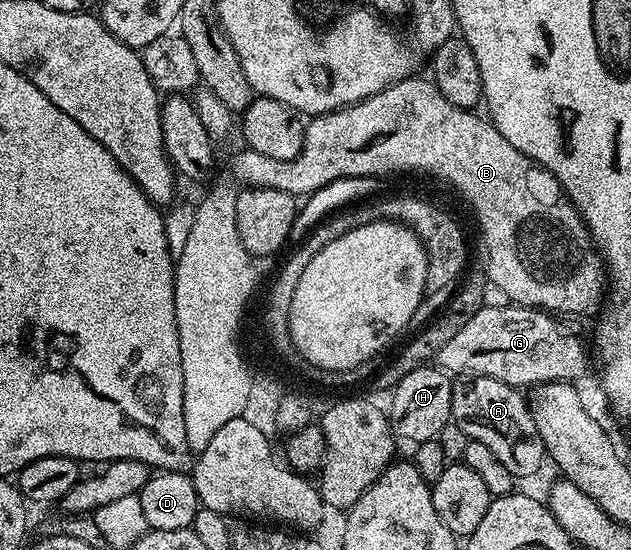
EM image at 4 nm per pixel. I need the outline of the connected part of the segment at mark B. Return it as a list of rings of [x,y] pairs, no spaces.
[[[412,76],[401,80],[352,106],[346,106],[328,114],[314,115],[306,123],[304,146],[295,159],[275,160],[271,156],[263,156],[261,153],[248,148],[241,149],[240,154],[235,154],[231,158],[230,177],[243,188],[276,190],[296,196],[315,196],[318,190],[323,190],[330,182],[339,182],[342,178],[367,178],[370,174],[391,174],[394,170],[424,170],[427,174],[436,174],[437,177],[451,182],[452,188],[471,204],[471,210],[475,213],[475,222],[479,225],[479,242],[483,245],[483,270],[487,273],[485,276],[487,282],[497,284],[497,288],[503,289],[508,300],[520,306],[538,308],[555,316],[591,313],[594,315],[600,309],[599,297],[602,294],[604,297],[605,294],[605,263],[591,237],[591,233],[587,231],[587,225],[583,223],[582,214],[561,188],[559,181],[544,166],[535,165],[529,156],[525,156],[525,152],[517,152],[517,148],[513,148],[513,144],[509,144],[509,140],[505,140],[505,136],[501,136],[501,132],[497,132],[494,124],[482,113],[479,115],[479,112],[475,110],[462,110],[457,108],[457,104],[449,104],[449,100],[445,100],[445,96],[441,96],[441,92],[435,86],[434,81],[428,80],[426,77],[424,77],[425,79],[419,77]]]

